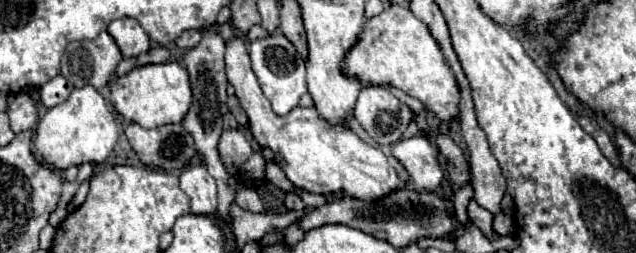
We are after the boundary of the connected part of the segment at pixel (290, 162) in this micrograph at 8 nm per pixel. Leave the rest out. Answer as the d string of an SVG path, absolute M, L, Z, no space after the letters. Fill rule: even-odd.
M229 40L225 52L225 66L227 80L235 88L235 96L239 98L243 110L249 116L249 126L255 142L275 152L279 168L297 188L307 190L311 194L337 194L339 198L351 196L369 202L407 186L397 178L397 172L387 162L381 150L365 144L347 126L335 126L321 120L315 108L297 106L287 116L277 116L257 84L243 40Z

